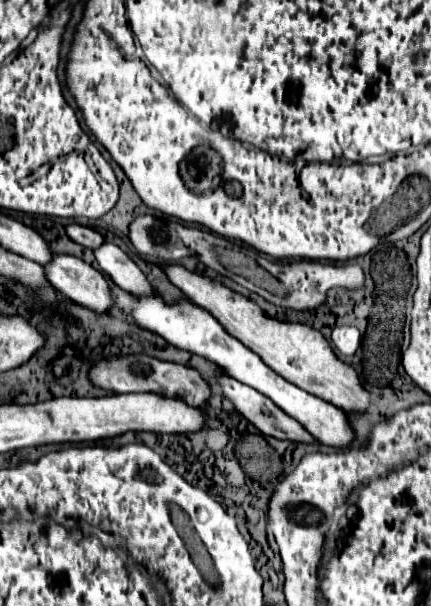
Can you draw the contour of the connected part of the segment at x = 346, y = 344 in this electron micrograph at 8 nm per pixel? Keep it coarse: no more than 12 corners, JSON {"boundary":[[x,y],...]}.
{"boundary":[[338,326],[330,342],[342,356],[360,346],[356,326]]}

